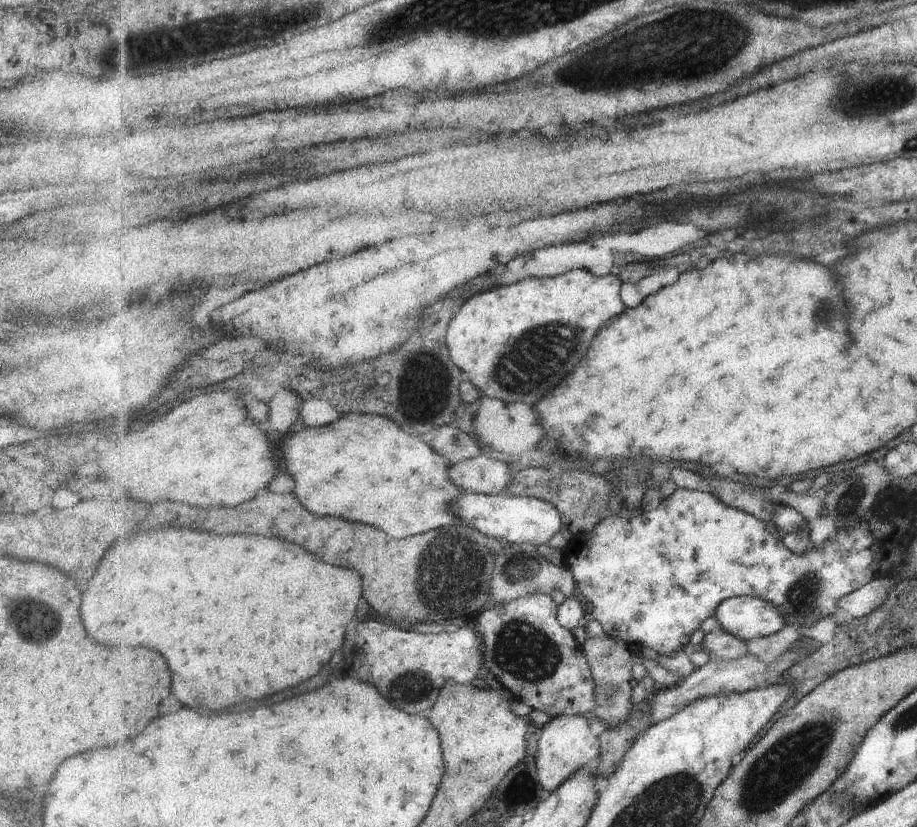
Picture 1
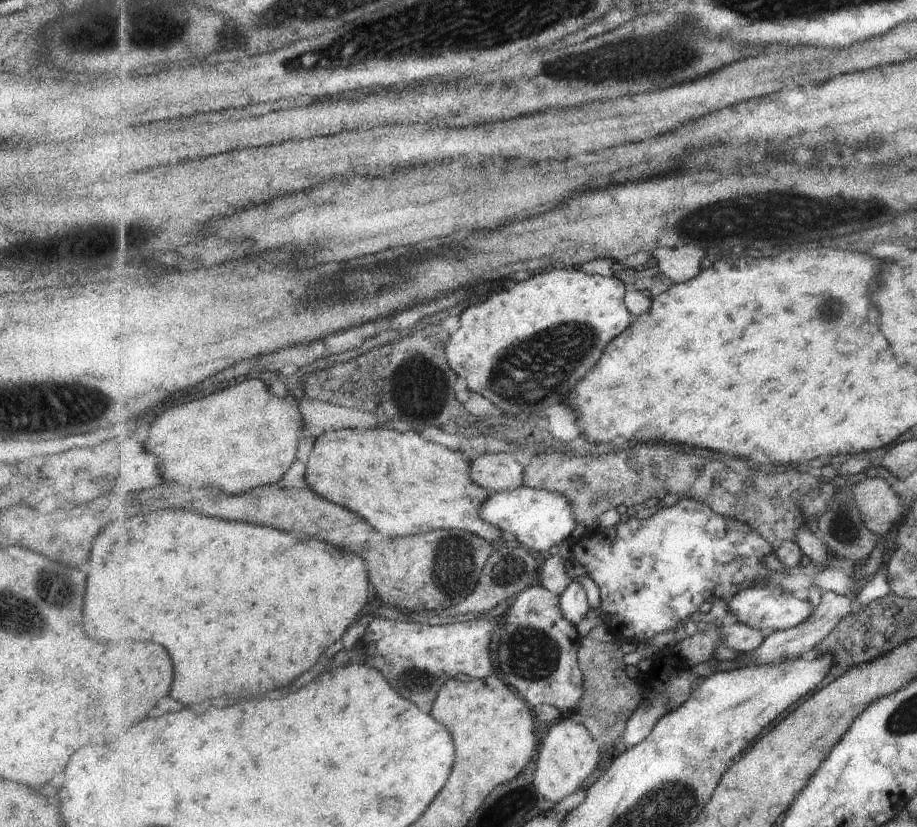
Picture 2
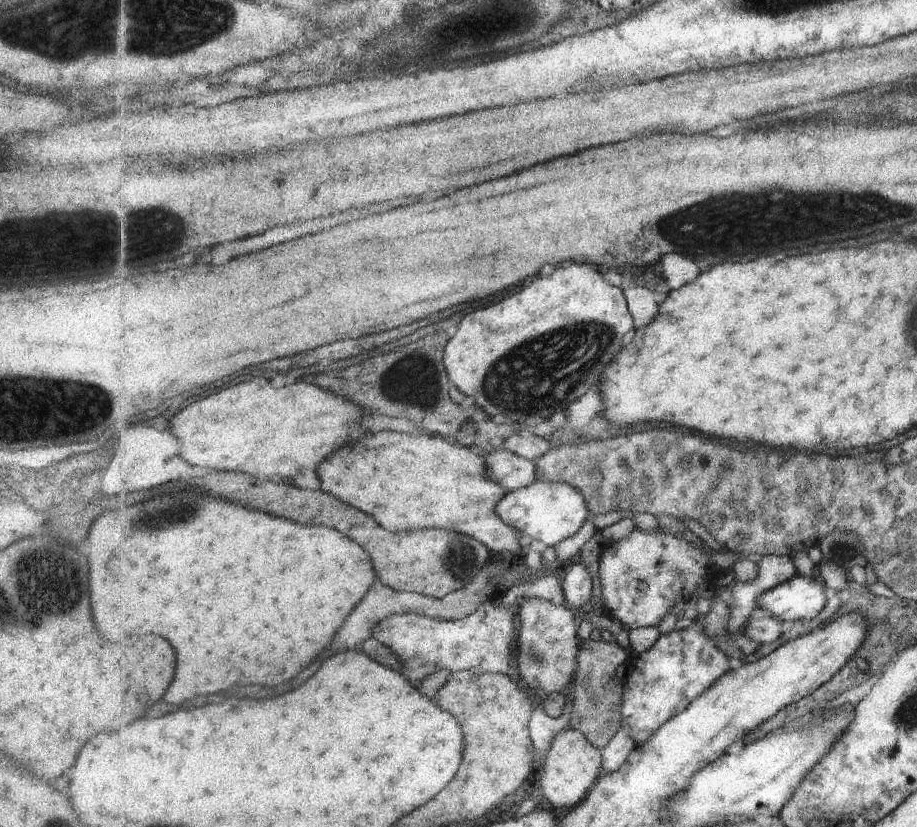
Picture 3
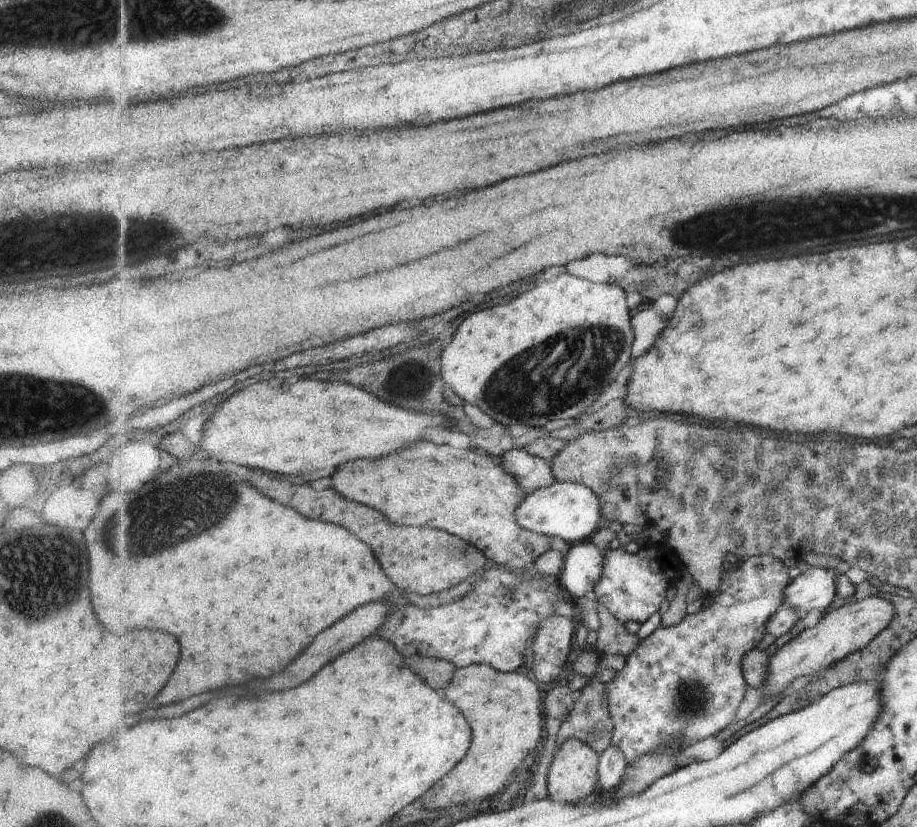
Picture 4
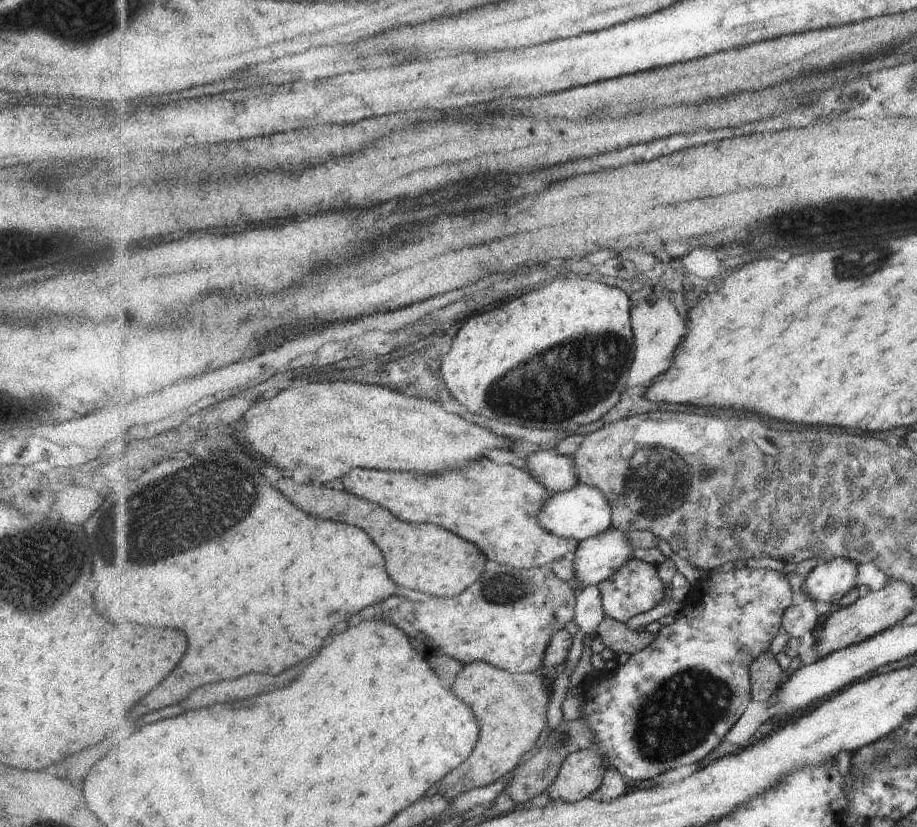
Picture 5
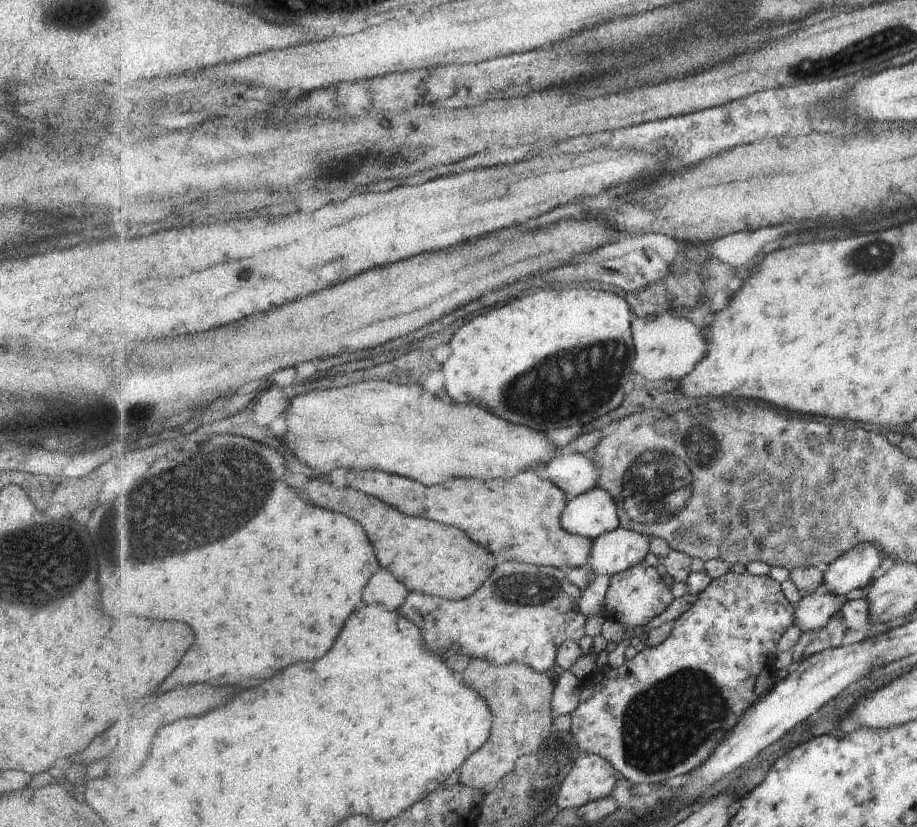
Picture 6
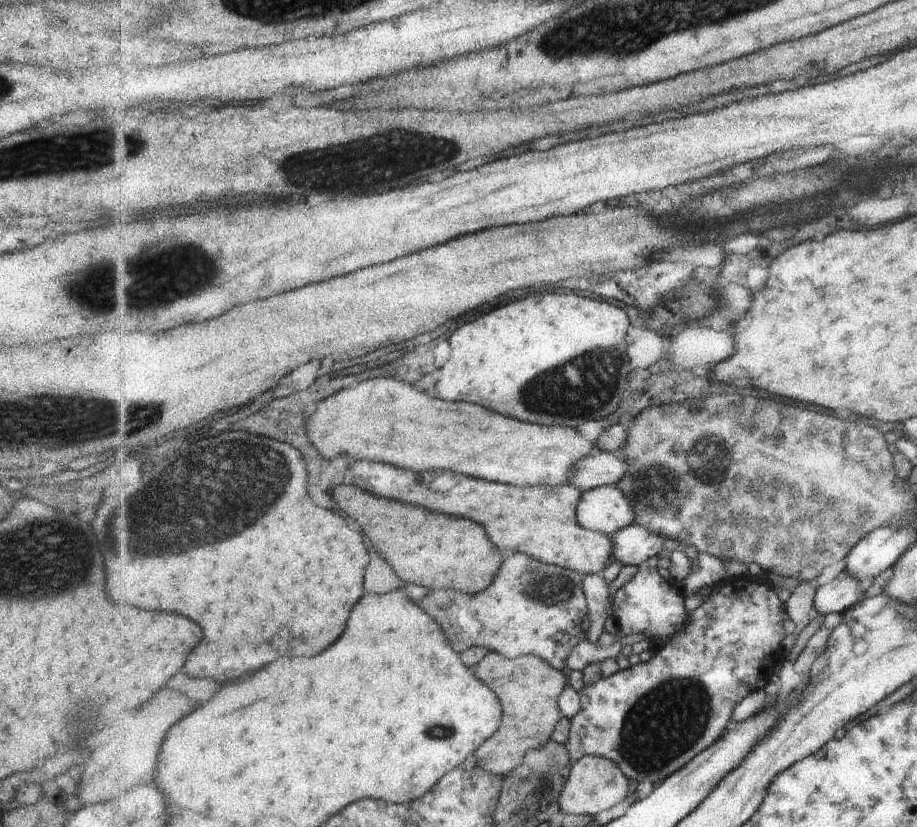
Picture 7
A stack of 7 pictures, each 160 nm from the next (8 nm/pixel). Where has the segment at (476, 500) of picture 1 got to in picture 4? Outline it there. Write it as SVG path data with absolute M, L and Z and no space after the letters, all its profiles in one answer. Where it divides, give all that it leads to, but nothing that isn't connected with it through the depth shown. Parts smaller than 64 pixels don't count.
M555 481L551 486L527 494L517 510L519 526L543 536L561 538L571 544L589 540L598 530L601 514L601 502L591 487L563 481Z

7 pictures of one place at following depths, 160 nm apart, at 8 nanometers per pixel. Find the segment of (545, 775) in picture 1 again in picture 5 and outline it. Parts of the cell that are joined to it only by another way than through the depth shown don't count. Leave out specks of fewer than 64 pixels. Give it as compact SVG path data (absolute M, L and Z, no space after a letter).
M594 750L571 753L562 764L553 786L547 790L551 801L579 802L601 788L608 762Z

